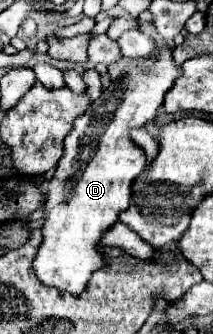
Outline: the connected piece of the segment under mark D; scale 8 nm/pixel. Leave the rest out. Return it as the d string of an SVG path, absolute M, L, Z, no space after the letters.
M160 46L158 52L144 64L128 64L126 74L118 80L112 80L108 88L102 90L102 96L90 104L90 108L76 118L74 130L64 140L64 154L58 162L58 168L50 180L48 192L46 192L46 216L44 216L44 240L40 244L40 250L34 258L34 270L38 280L42 280L46 286L56 286L62 292L80 294L90 278L90 274L98 268L102 268L102 254L96 250L100 244L100 236L104 230L108 230L112 224L118 222L118 214L130 206L130 188L136 176L140 176L146 168L146 154L144 150L134 144L130 138L130 130L144 128L148 122L152 122L158 114L158 108L164 102L164 94L172 88L176 78L180 78L182 68L176 66L172 58L172 48Z

